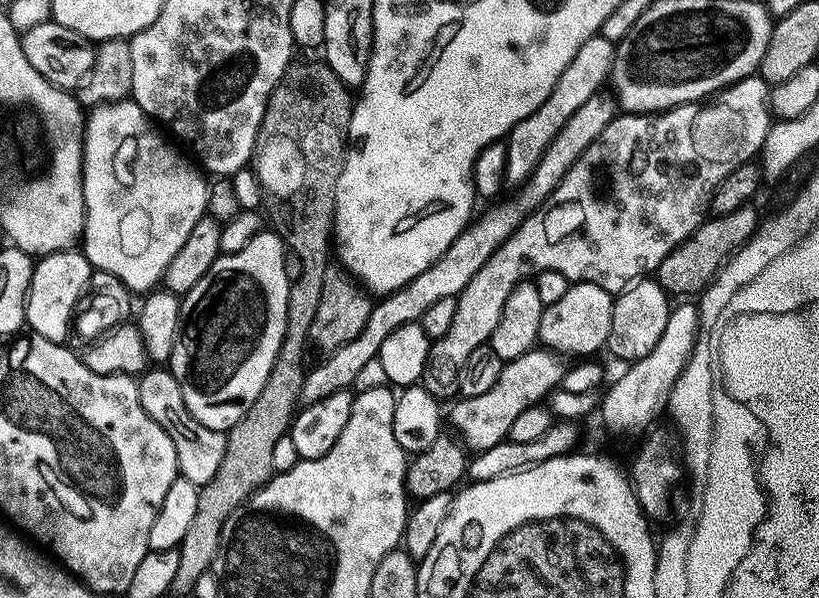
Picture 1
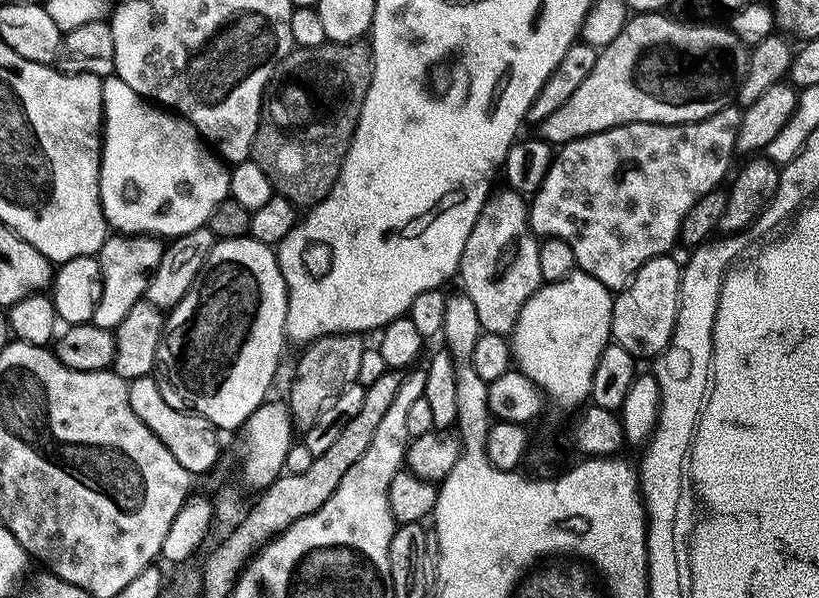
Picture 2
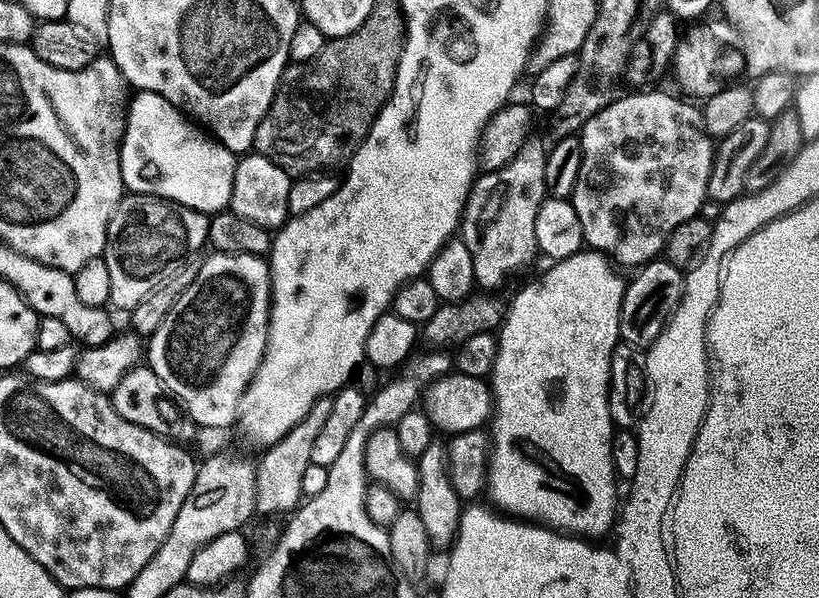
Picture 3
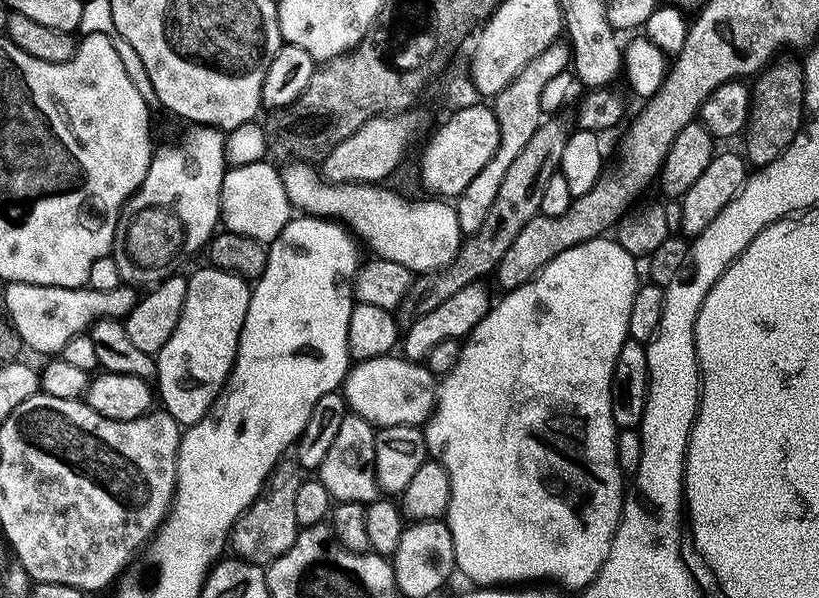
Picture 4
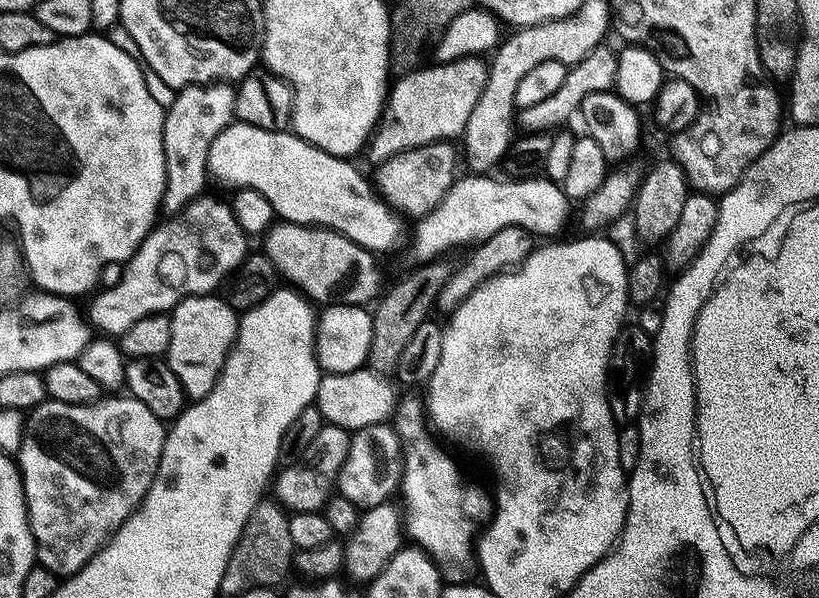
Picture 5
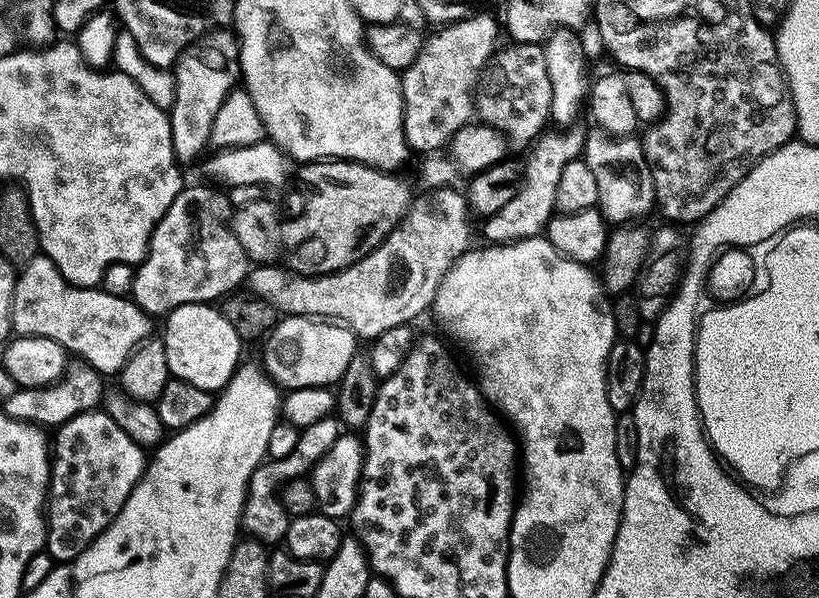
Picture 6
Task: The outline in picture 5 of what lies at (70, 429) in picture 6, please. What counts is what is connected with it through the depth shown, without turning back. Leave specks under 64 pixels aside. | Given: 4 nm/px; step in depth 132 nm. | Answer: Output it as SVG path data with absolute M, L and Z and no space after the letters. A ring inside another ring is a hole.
M101 398L95 404L82 406L70 406L49 399L32 409L26 420L24 441L18 450L18 467L20 475L24 477L24 497L28 503L28 521L36 539L39 567L55 576L71 578L107 548L112 537L144 505L146 490L152 487L153 478L160 474L167 437L165 421L160 420L158 414L154 414L147 406L142 406L142 402L131 398ZM88 476L96 484L104 479L116 479L120 488L128 484L128 493L118 497L116 504L88 509L88 488L84 485Z

